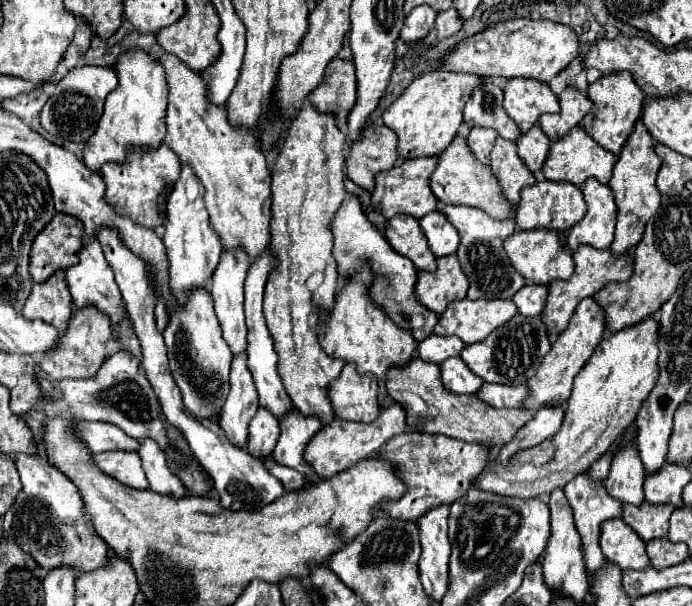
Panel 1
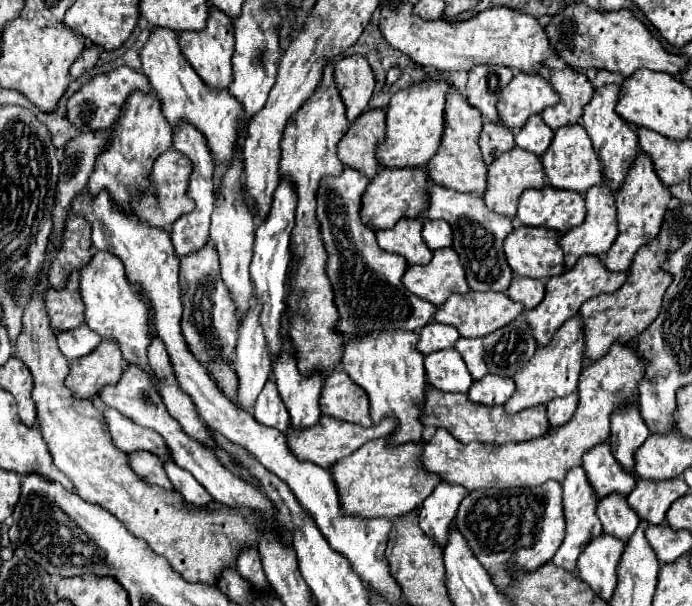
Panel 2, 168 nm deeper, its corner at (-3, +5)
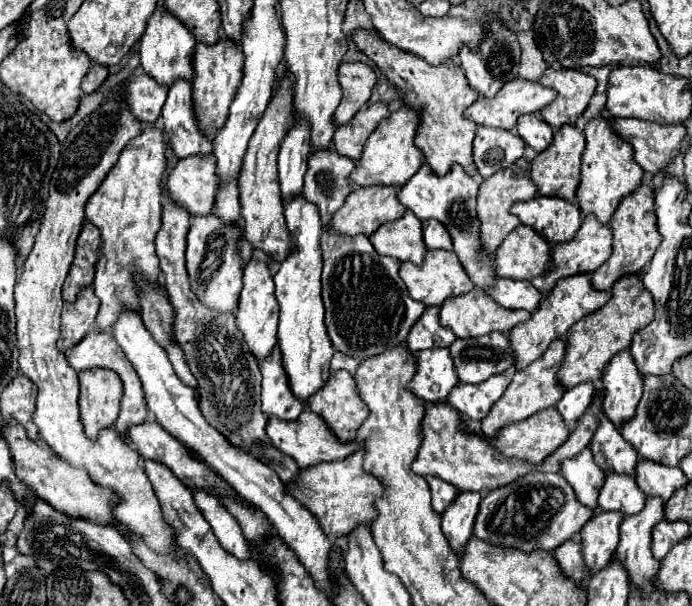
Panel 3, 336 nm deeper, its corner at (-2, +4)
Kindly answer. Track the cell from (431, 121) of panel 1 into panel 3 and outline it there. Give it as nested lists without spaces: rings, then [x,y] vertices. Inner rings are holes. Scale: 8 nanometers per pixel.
[[[401,106],[397,112],[393,112],[387,120],[383,120],[373,134],[367,138],[363,146],[363,154],[359,162],[355,164],[355,170],[349,174],[351,186],[377,186],[377,184],[391,184],[391,186],[403,186],[419,168],[423,162],[423,154],[419,148],[415,148],[415,128],[417,128],[419,114],[413,112],[413,108]]]

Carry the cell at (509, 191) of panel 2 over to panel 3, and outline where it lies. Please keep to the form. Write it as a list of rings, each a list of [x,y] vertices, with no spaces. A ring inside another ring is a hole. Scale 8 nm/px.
[[[523,158],[523,160],[517,160],[511,168],[483,180],[481,188],[479,188],[479,196],[477,196],[477,218],[481,222],[479,226],[479,232],[481,232],[481,242],[483,242],[483,248],[487,248],[487,252],[491,252],[491,256],[495,254],[497,246],[505,240],[505,236],[521,224],[521,220],[517,216],[511,214],[511,206],[515,202],[521,202],[521,200],[531,200],[535,198],[537,194],[537,188],[535,184],[531,184],[531,178],[529,178],[529,162]]]

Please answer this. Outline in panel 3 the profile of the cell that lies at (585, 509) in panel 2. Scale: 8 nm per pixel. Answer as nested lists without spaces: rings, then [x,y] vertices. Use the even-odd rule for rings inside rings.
[[[587,446],[583,452],[575,454],[573,458],[565,458],[561,462],[561,474],[567,478],[567,482],[573,486],[577,498],[589,506],[597,508],[597,496],[603,486],[605,474],[603,470],[595,464],[591,448]]]

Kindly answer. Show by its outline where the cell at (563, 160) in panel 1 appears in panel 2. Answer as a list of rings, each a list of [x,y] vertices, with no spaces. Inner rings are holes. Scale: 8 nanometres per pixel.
[[[580,123],[558,129],[548,151],[540,157],[540,161],[544,165],[544,173],[548,177],[548,183],[556,189],[570,189],[570,191],[586,193],[592,185],[600,185],[604,181],[602,161],[594,149],[586,129]]]

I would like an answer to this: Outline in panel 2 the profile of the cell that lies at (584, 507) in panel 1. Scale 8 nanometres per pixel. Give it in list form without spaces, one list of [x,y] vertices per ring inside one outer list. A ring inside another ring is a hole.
[[[608,443],[596,445],[592,451],[588,451],[582,459],[582,469],[598,499],[604,499],[612,493],[628,497],[636,485],[632,479],[628,479],[628,475],[624,475],[624,471],[620,471],[620,465],[608,451]]]

